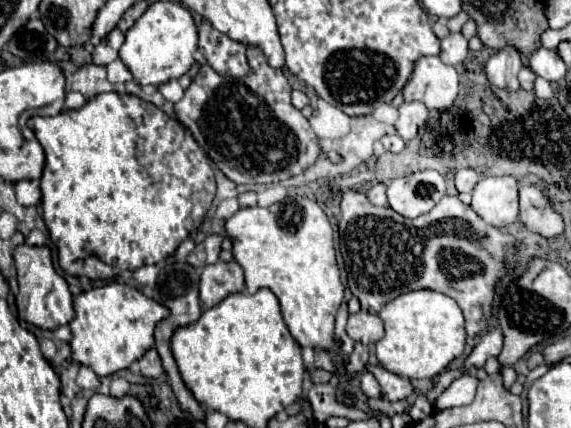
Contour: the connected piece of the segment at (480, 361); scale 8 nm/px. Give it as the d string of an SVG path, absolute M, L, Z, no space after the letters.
M491 328L489 332L485 332L479 340L479 344L473 348L473 352L469 354L469 358L465 360L467 368L481 368L487 360L487 356L491 354L499 354L499 350L503 348L503 336L497 328Z

